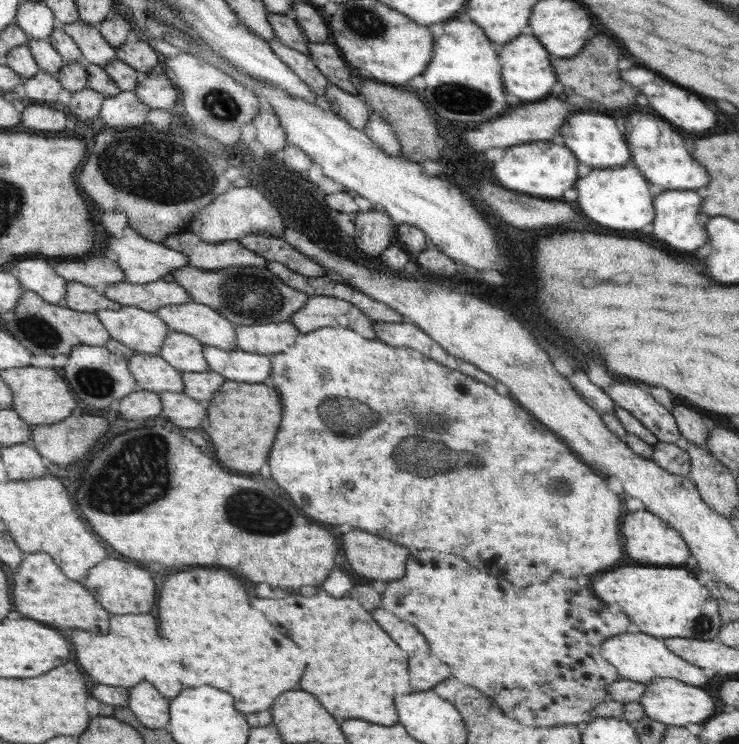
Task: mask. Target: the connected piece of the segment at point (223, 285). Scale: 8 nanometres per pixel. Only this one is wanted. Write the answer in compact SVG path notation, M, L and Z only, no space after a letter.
M189 264L171 272L174 282L189 291L198 304L210 305L236 325L254 326L290 320L309 300L309 293L290 288L267 267L230 267L206 270Z

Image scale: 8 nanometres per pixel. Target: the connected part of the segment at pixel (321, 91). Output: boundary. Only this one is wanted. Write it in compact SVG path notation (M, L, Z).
M279 38L270 43L270 48L312 92L315 92L317 96L325 96L329 80L318 70L318 67L312 62L308 54L284 46Z

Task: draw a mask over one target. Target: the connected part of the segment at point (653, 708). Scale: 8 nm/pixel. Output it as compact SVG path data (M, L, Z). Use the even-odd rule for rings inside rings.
M667 678L654 679L645 685L646 690L639 700L645 716L668 727L685 727L687 724L704 722L706 718L712 719L716 714L714 698L706 690L702 690L702 687L690 686L685 681Z

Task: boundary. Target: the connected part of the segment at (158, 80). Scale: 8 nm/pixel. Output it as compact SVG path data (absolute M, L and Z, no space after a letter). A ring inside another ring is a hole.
M151 71L140 75L133 91L146 106L158 110L170 110L178 100L178 89L165 73L156 75Z

